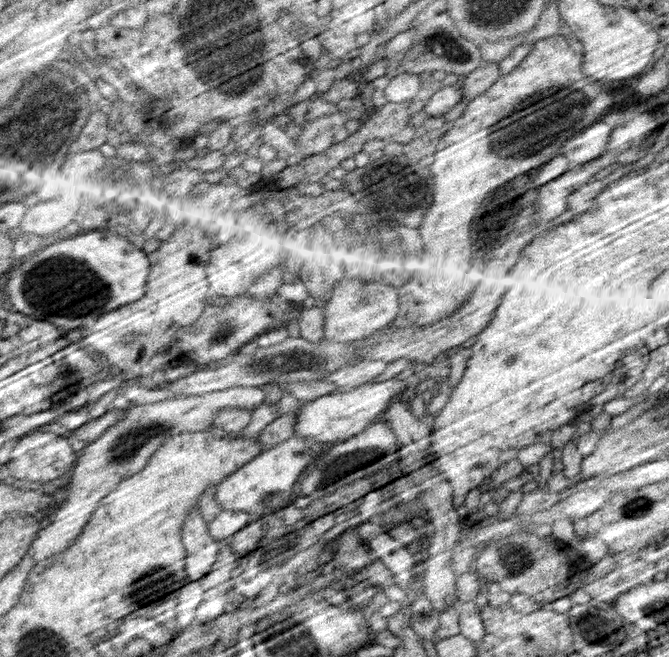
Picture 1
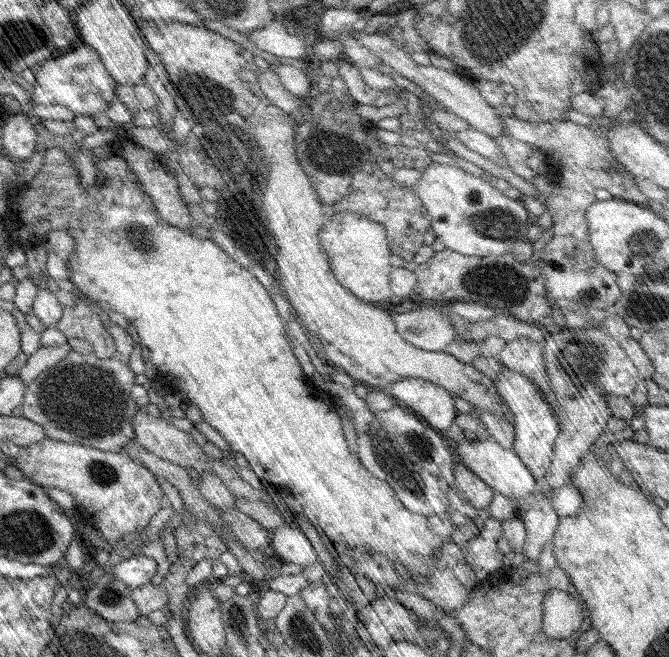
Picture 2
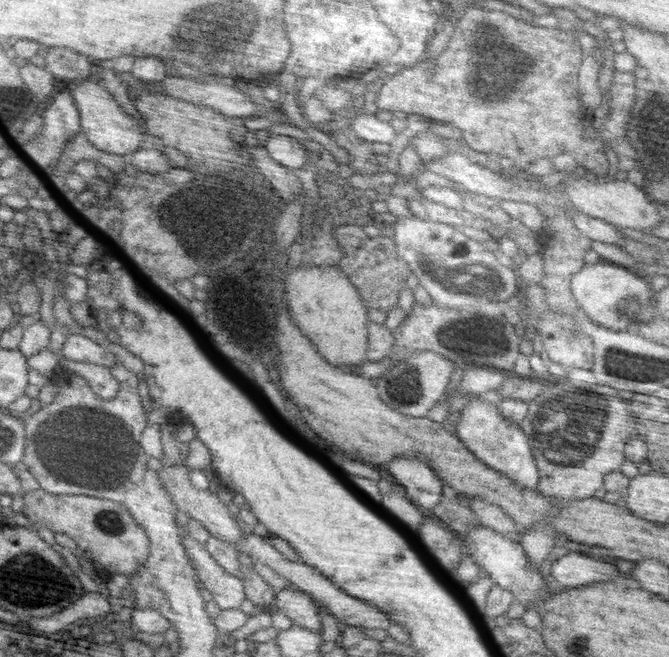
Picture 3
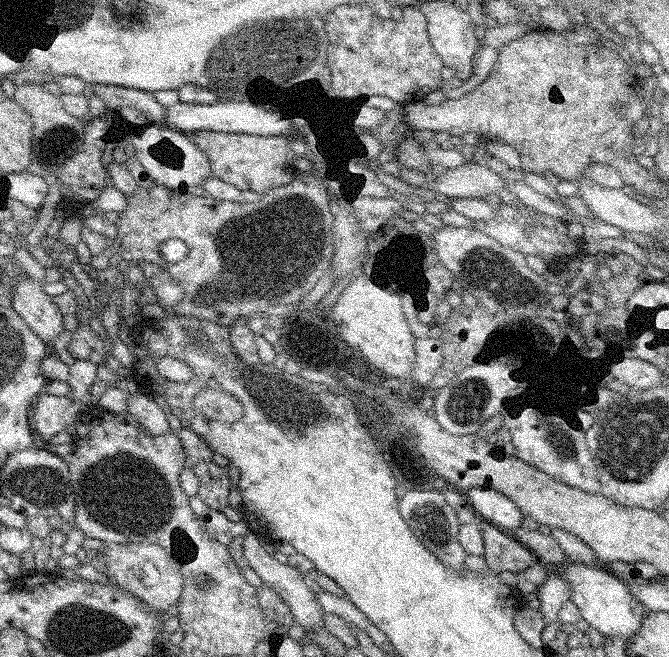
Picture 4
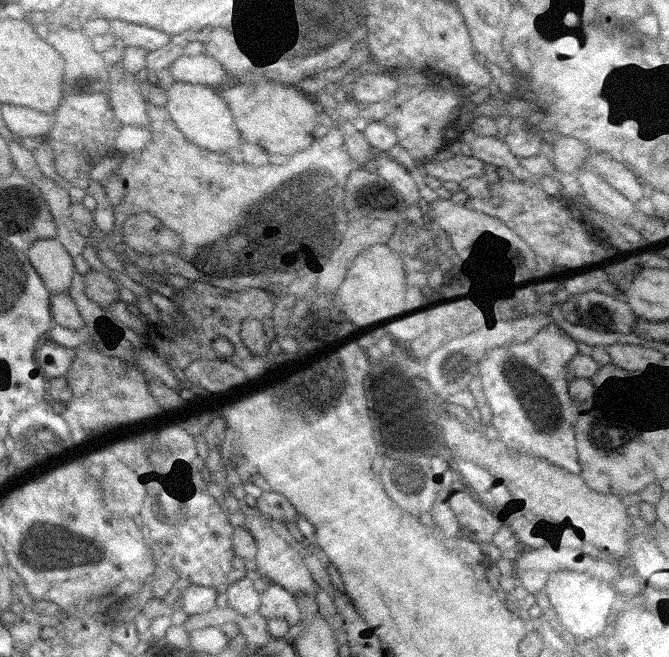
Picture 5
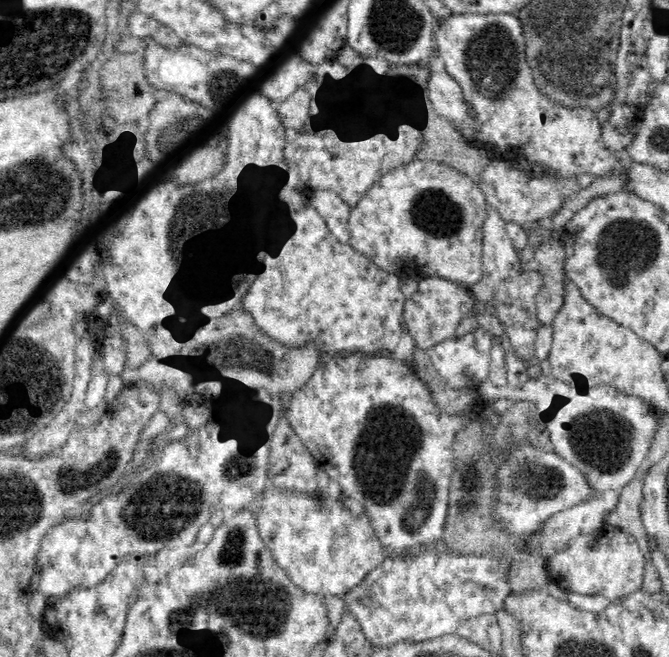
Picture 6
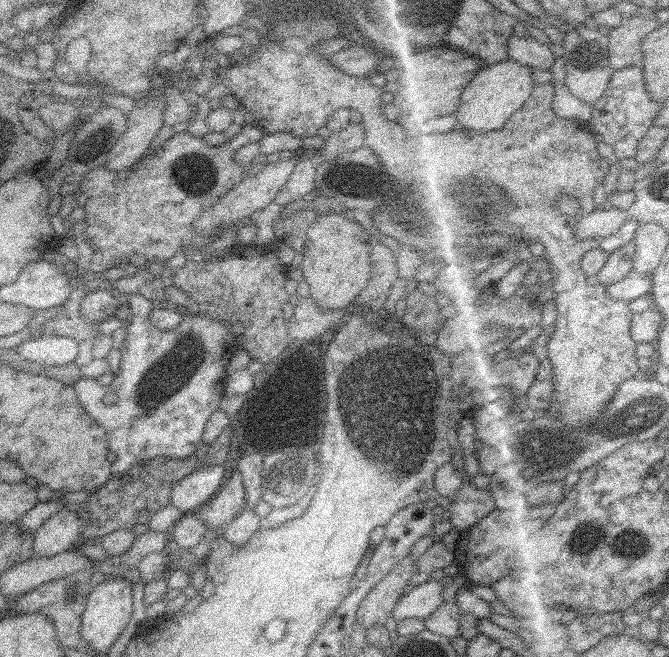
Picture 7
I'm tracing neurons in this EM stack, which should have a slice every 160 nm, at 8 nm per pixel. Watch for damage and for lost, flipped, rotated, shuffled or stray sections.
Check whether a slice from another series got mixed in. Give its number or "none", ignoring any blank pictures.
6

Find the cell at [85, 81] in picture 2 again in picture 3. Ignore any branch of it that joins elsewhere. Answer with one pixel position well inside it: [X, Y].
[62, 119]

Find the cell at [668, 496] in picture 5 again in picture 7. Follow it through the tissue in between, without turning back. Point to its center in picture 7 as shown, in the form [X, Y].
[4, 502]

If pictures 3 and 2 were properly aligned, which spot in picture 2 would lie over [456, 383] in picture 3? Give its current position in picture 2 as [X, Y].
[471, 318]

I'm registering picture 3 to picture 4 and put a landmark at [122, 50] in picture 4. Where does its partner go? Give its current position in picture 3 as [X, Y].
[76, 18]

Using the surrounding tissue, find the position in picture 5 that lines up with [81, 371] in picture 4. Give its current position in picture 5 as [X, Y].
[83, 317]

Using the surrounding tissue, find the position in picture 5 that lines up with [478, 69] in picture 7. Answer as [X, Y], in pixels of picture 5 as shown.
[229, 99]

